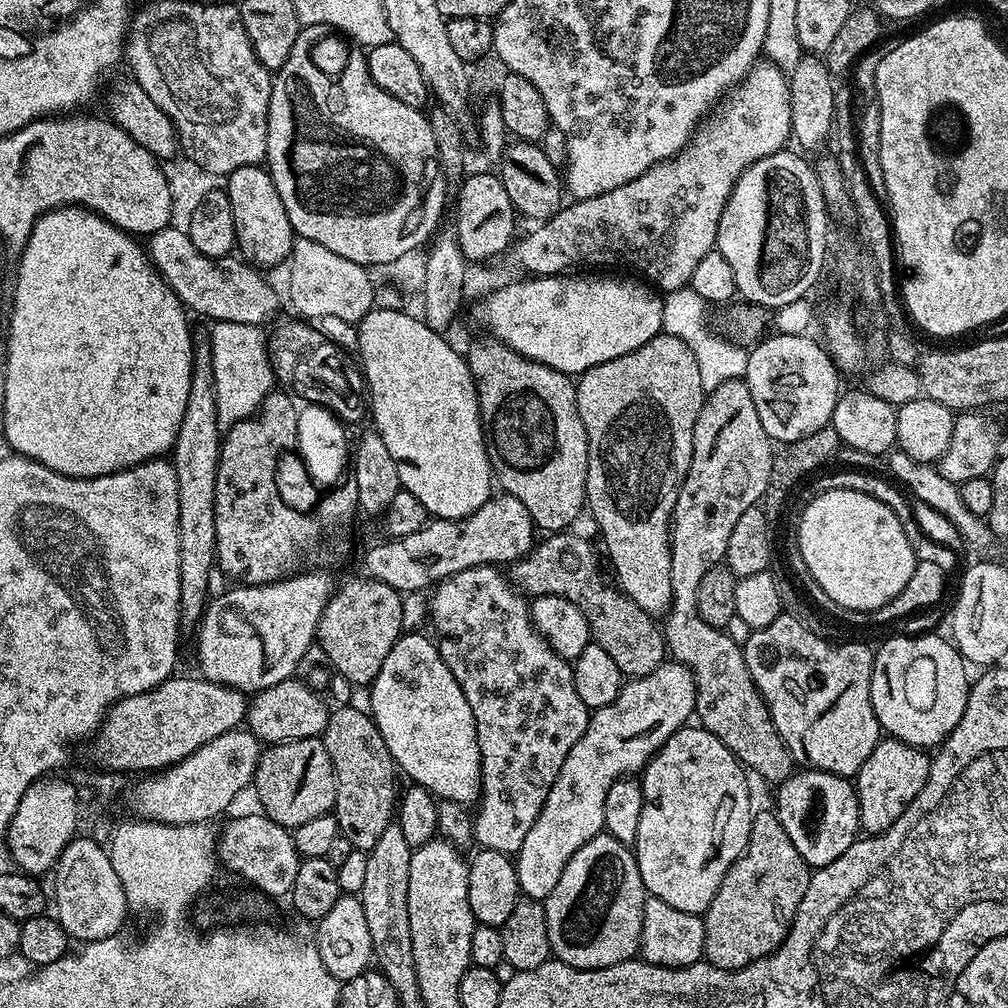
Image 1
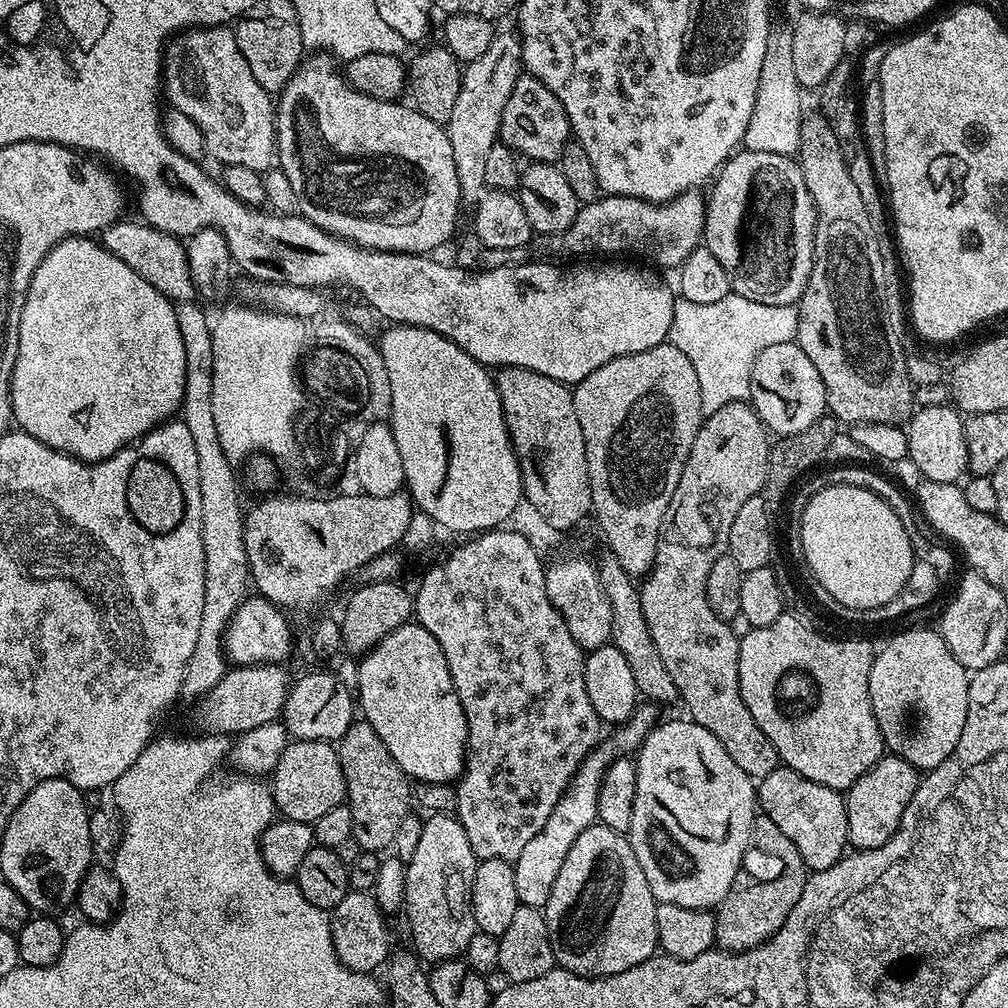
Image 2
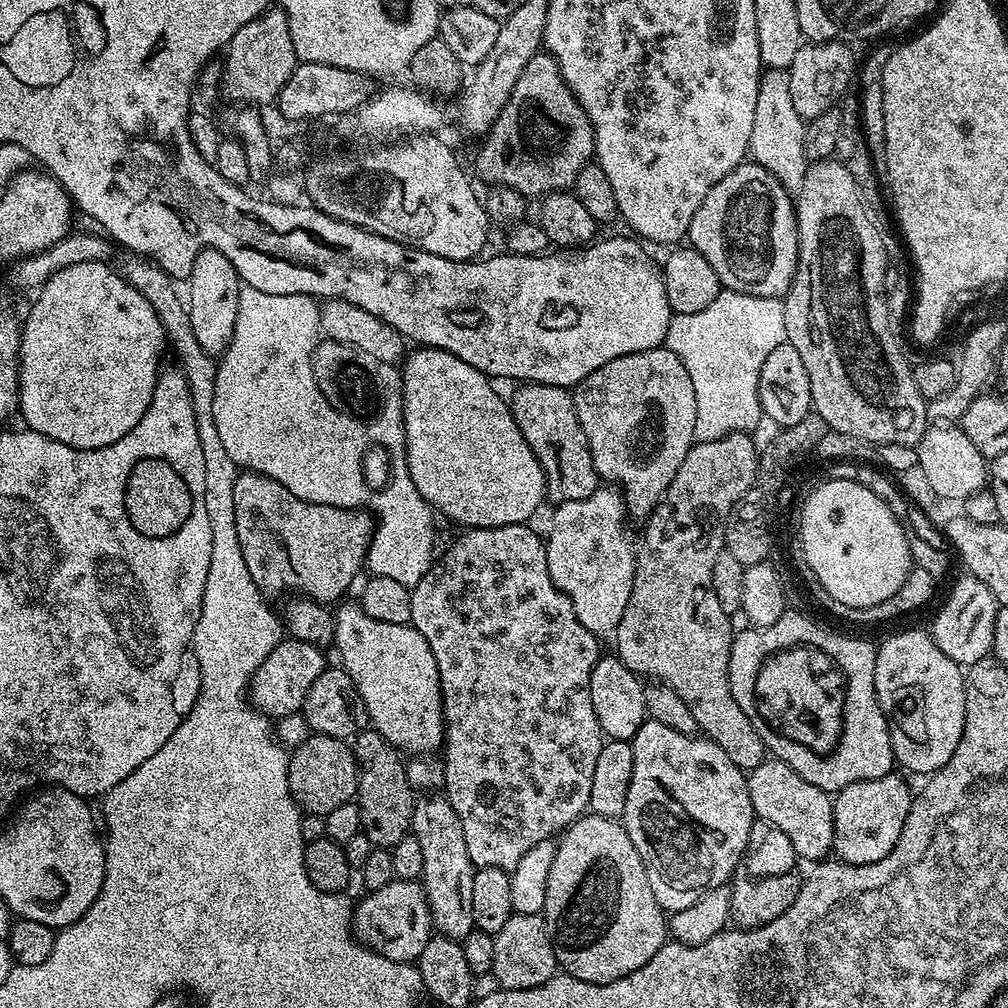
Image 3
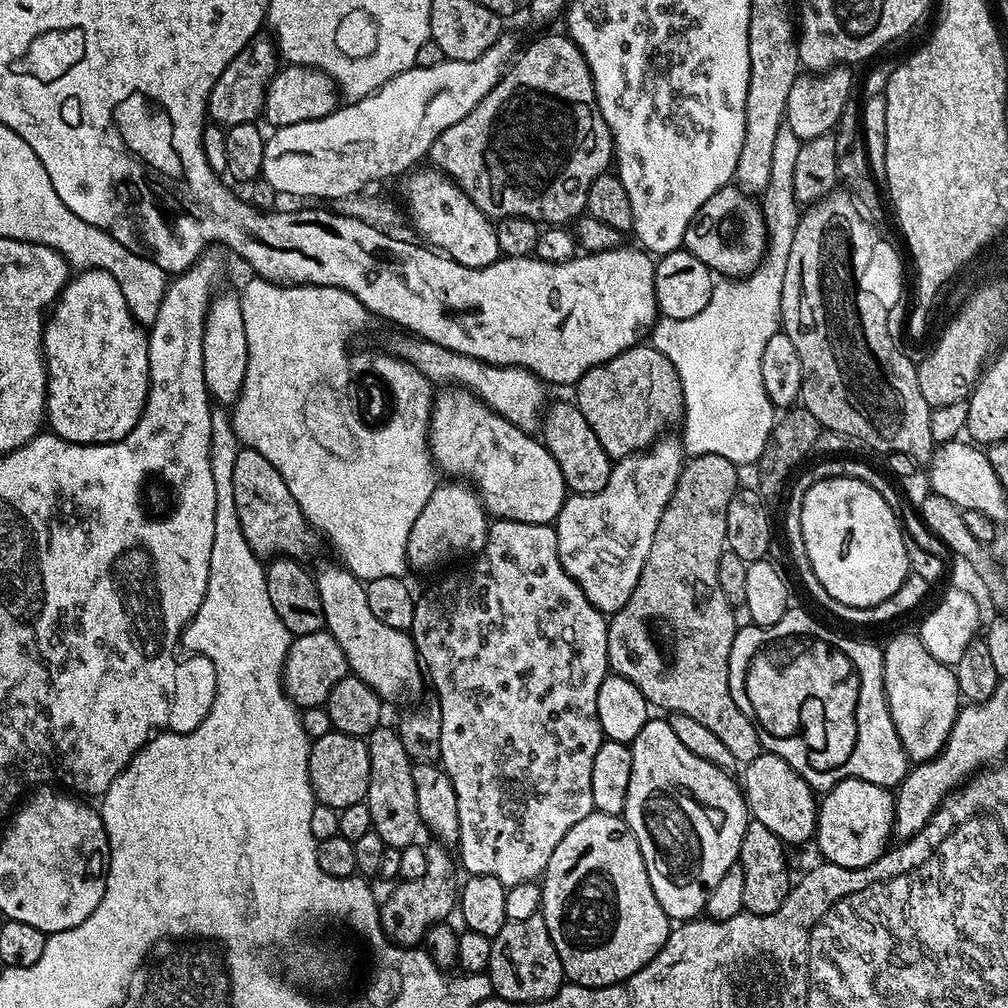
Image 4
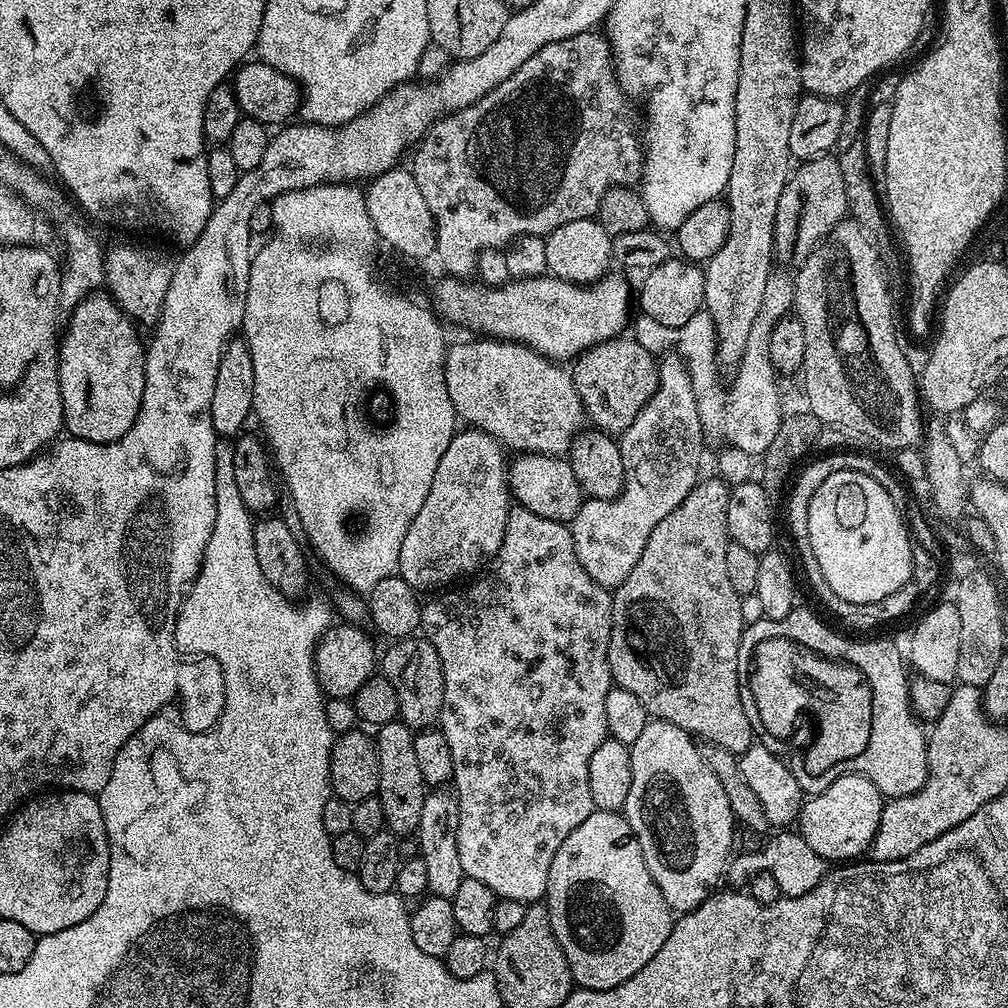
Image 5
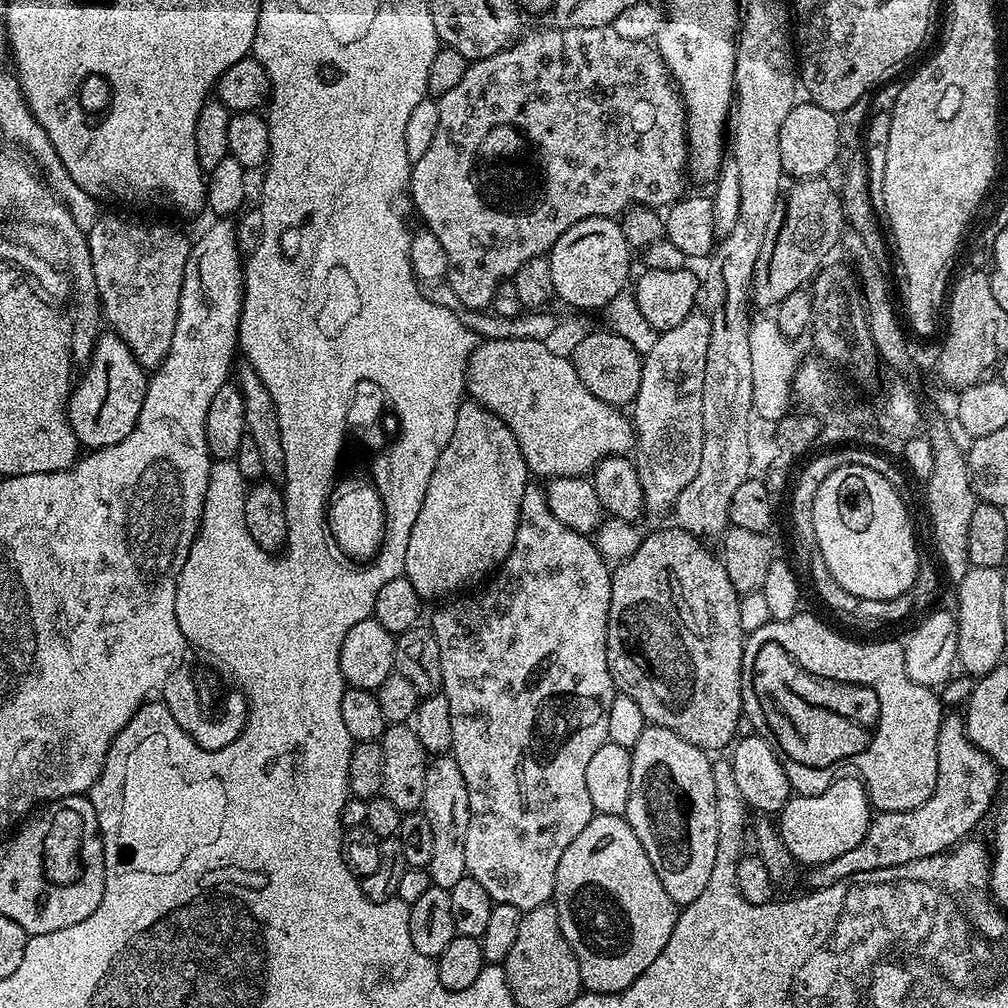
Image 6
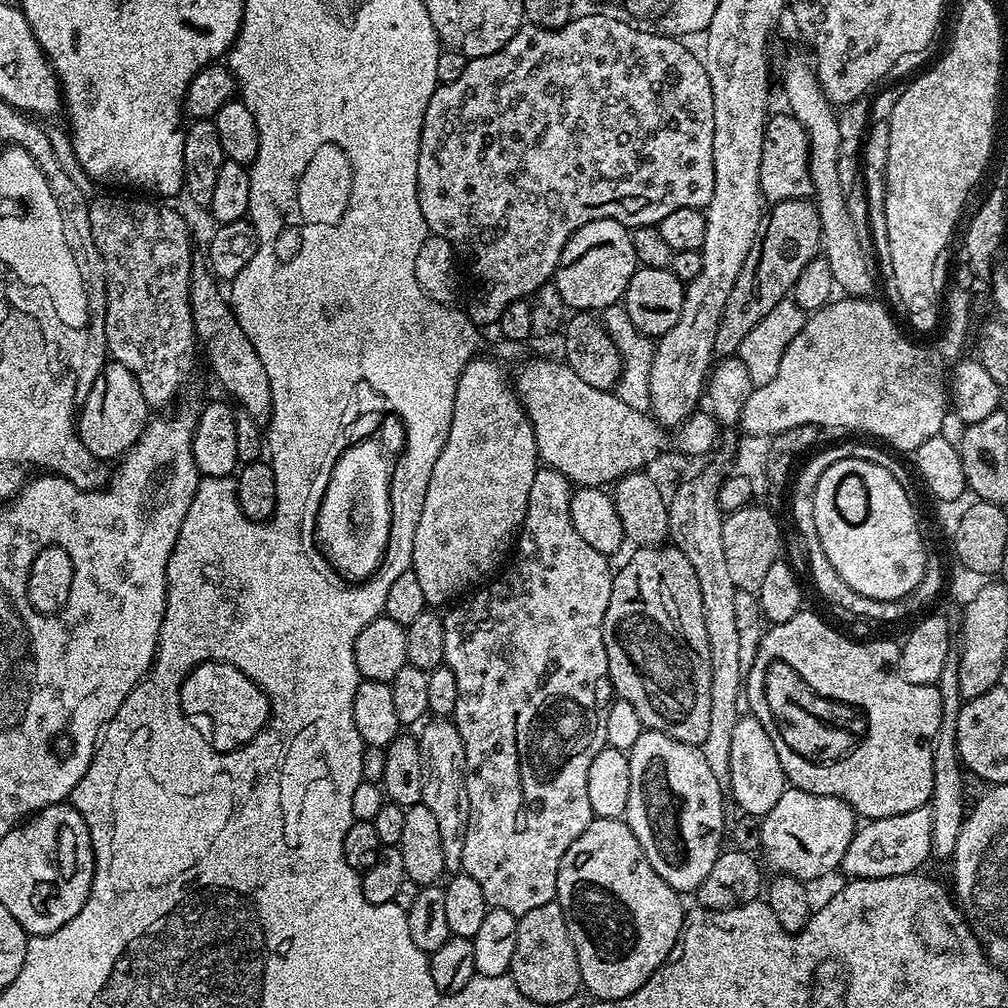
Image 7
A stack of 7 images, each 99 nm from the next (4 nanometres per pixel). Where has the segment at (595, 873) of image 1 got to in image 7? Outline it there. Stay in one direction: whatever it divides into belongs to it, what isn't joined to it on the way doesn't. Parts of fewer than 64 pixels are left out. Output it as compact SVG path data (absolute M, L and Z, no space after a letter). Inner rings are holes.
M593 818L590 826L586 826L586 830L582 830L579 838L572 843L570 850L566 850L566 854L558 866L558 882L556 883L555 901L562 906L562 914L566 914L566 926L570 930L570 938L574 942L574 950L578 954L581 985L585 989L589 988L593 992L591 995L597 1000L621 1000L630 994L634 994L634 990L638 990L638 986L645 984L650 978L650 974L654 974L654 970L658 970L668 961L670 950L674 950L674 946L678 942L680 932L684 929L684 918L686 915L686 907L684 908L684 904L680 900L683 900L681 893L674 891L660 877L658 870L654 870L654 866L650 866L650 858L646 858L638 838L634 838L634 834L623 819L601 820Z

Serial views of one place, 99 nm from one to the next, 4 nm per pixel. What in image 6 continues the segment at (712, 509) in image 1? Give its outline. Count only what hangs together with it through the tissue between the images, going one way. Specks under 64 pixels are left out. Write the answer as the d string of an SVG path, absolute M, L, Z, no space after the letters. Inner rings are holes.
M669 526L669 528L662 529L661 532L652 532L649 536L647 533L641 539L638 550L634 550L634 554L629 556L627 560L619 561L615 565L612 572L610 614L608 615L608 633L606 634L606 658L617 693L626 698L634 698L634 702L638 702L638 710L642 710L644 719L649 725L670 730L686 742L698 746L702 751L716 754L715 752L719 748L726 747L725 749L727 749L737 739L738 733L741 731L739 728L740 720L742 724L744 703L740 693L740 671L742 670L746 627L744 628L744 616L740 613L741 593L734 590L719 555L713 549L711 552L703 543L707 544L694 533L675 526Z

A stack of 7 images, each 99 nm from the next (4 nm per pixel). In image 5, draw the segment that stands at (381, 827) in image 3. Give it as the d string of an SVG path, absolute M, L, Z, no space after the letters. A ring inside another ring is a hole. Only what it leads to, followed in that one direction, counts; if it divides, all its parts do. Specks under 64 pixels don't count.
M397 718L388 724L381 724L375 729L374 739L378 750L378 774L380 775L379 797L382 802L382 814L387 831L396 833L397 837L411 837L415 833L418 822L422 818L422 806L426 795L426 785L422 778L422 770L418 767L418 758L414 755L414 732L407 728L403 720Z

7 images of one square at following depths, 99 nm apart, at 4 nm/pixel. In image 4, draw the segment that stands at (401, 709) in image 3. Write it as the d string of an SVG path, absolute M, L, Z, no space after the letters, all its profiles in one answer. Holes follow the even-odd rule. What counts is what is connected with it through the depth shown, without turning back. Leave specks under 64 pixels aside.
M324 560L317 568L314 568L314 579L318 586L318 598L322 598L322 614L326 631L335 638L338 646L348 659L349 669L366 686L373 688L380 695L381 700L391 702L391 700L400 700L407 692L416 692L420 687L425 687L426 680L422 675L422 665L417 653L411 635L402 630L394 630L394 626L386 626L370 610L370 602L366 602L366 584L359 580L357 576L349 573L348 569L339 563Z

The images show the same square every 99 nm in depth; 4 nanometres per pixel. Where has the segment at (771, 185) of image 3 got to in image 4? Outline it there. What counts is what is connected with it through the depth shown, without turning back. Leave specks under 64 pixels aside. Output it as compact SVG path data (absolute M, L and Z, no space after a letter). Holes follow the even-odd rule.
M729 186L710 194L698 214L686 226L683 247L694 258L702 258L713 273L724 275L724 278L747 278L760 266L768 250L768 227L764 224L764 213L761 205L756 204L751 195Z

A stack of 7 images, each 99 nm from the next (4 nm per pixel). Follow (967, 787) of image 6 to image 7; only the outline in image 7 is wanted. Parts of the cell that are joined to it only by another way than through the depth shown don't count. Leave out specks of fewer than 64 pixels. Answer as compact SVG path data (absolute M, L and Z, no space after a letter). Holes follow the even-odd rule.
M927 805L906 814L865 821L857 829L843 855L841 873L844 872L849 879L859 880L911 875L919 871L919 867L931 857L932 832L932 811Z

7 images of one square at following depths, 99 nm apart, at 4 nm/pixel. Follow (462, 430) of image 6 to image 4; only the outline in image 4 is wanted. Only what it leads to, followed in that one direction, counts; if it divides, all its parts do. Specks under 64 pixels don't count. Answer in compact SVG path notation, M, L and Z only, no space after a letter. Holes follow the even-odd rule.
M467 482L437 483L426 506L422 506L422 514L418 514L417 520L414 521L414 530L410 530L410 542L406 542L409 569L413 573L415 571L428 572L431 568L446 563L447 560L478 554L484 549L489 523L490 517L484 510L480 493L471 484Z

